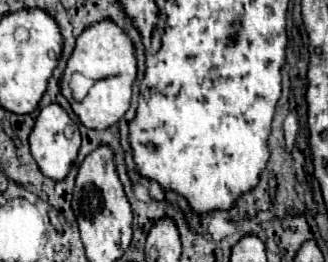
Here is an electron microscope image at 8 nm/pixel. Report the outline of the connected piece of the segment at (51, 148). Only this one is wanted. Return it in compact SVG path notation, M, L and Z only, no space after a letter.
M49 104L41 110L41 114L33 126L33 132L29 136L29 146L31 146L31 154L33 154L35 162L39 164L41 172L47 178L63 180L69 174L71 164L77 158L77 152L81 146L81 134L77 130L77 124L73 122L73 118L67 114L65 108L61 108L59 104Z

